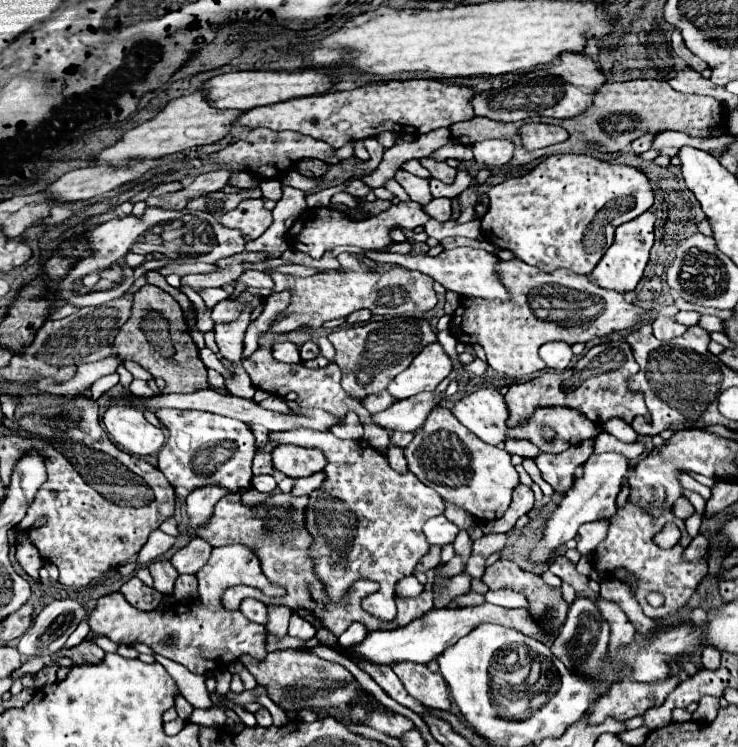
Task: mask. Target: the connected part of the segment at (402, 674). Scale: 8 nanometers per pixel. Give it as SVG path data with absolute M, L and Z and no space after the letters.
M398 663L392 667L402 685L406 687L408 695L418 699L422 705L434 707L434 709L450 709L450 695L448 695L448 683L444 683L444 677L438 671L428 669L428 665L420 663Z

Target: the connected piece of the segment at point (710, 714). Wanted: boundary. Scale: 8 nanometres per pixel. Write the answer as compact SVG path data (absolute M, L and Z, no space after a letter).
M704 695L700 701L698 701L698 707L696 711L692 713L692 719L694 721L714 721L716 713L718 713L718 697L710 697L710 695Z

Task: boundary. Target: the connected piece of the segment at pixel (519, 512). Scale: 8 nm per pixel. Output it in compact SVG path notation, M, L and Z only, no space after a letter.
M518 483L518 487L514 487L514 491L512 491L512 503L510 503L508 511L504 513L504 517L496 519L492 523L480 523L480 527L482 527L484 533L490 533L490 531L510 531L518 517L530 513L532 505L534 505L532 489L528 485L524 485L524 483Z

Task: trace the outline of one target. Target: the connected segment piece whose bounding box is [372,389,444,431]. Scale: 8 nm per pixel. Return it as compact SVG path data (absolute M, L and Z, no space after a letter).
M436 389L420 391L420 395L412 395L412 399L404 399L400 403L394 403L386 411L372 415L372 423L400 431L416 431L422 427L430 409L436 407L442 399L444 393L438 393Z

